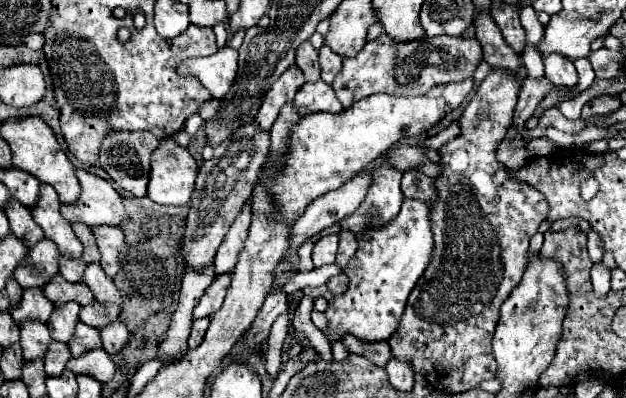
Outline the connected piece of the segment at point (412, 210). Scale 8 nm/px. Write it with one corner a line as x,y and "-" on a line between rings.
405,198
401,212
387,222
383,230
371,229
367,233
368,238
362,239
361,234
357,236
359,248
355,252
355,260
351,260
345,270
349,276
349,288
345,294
335,296
325,310
325,336
329,342
337,342
347,334
353,334
365,342
381,342
391,338
399,326
409,292
431,260
433,236
429,214
431,210
425,202

